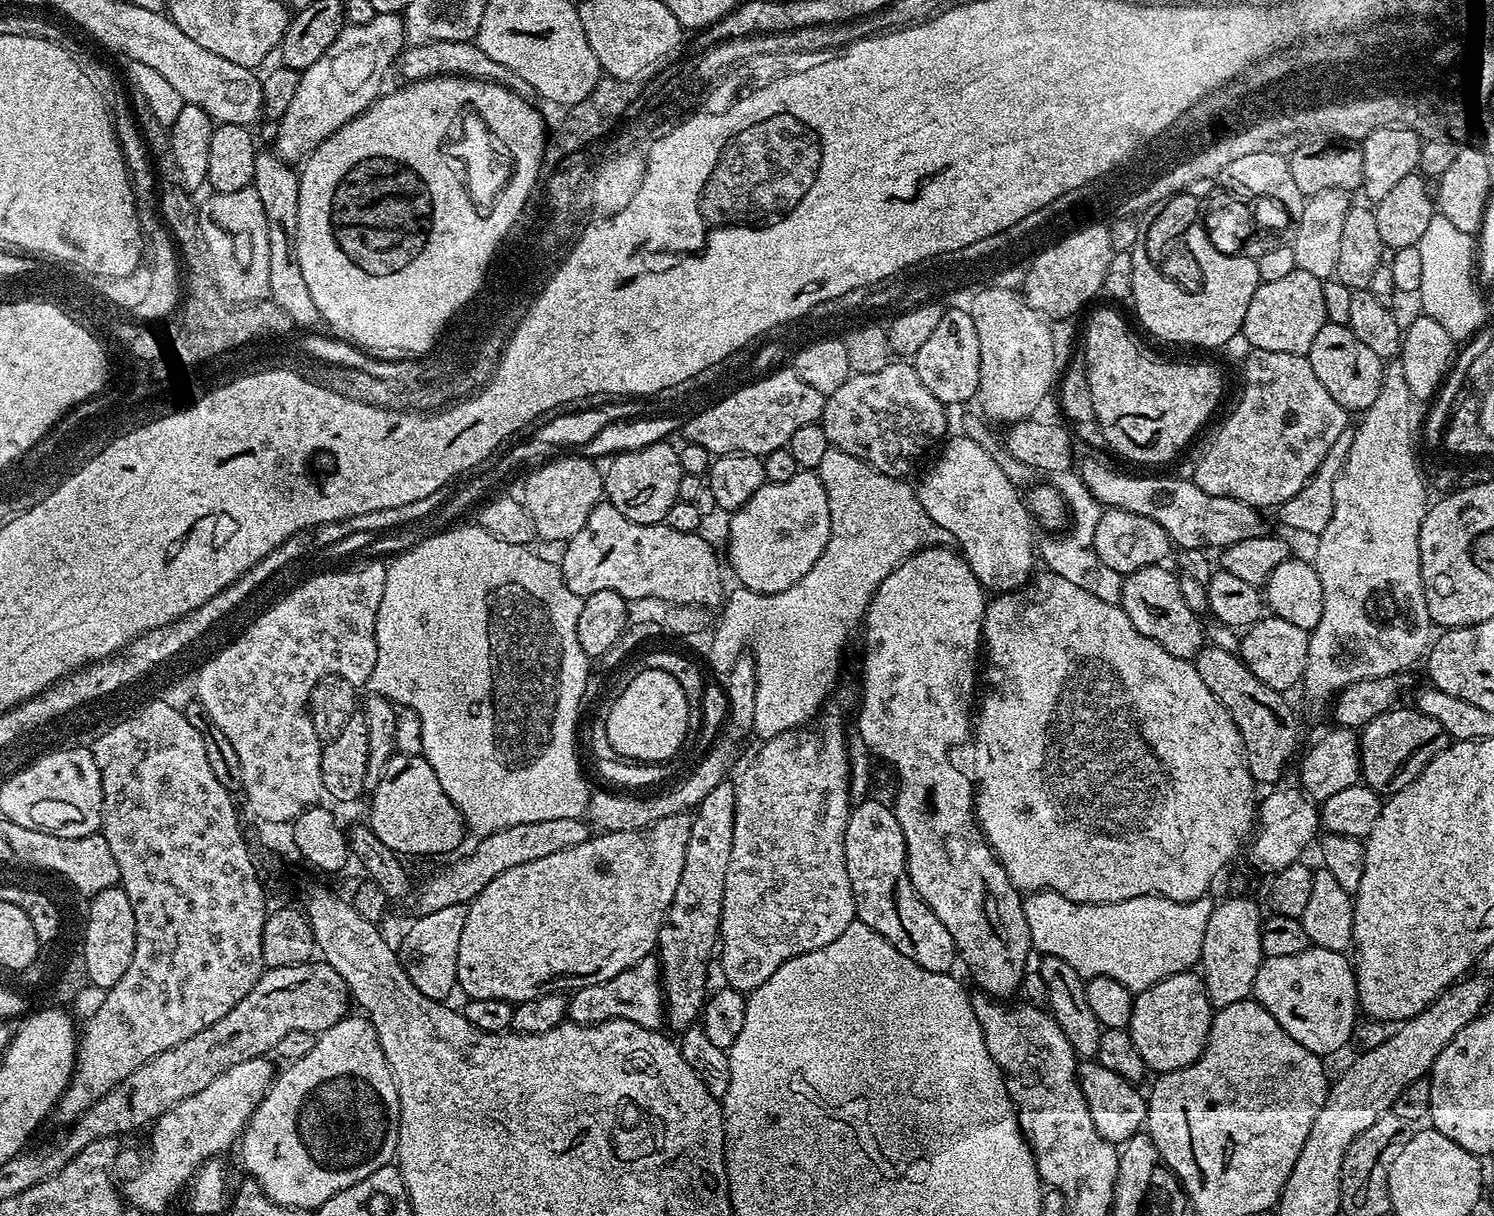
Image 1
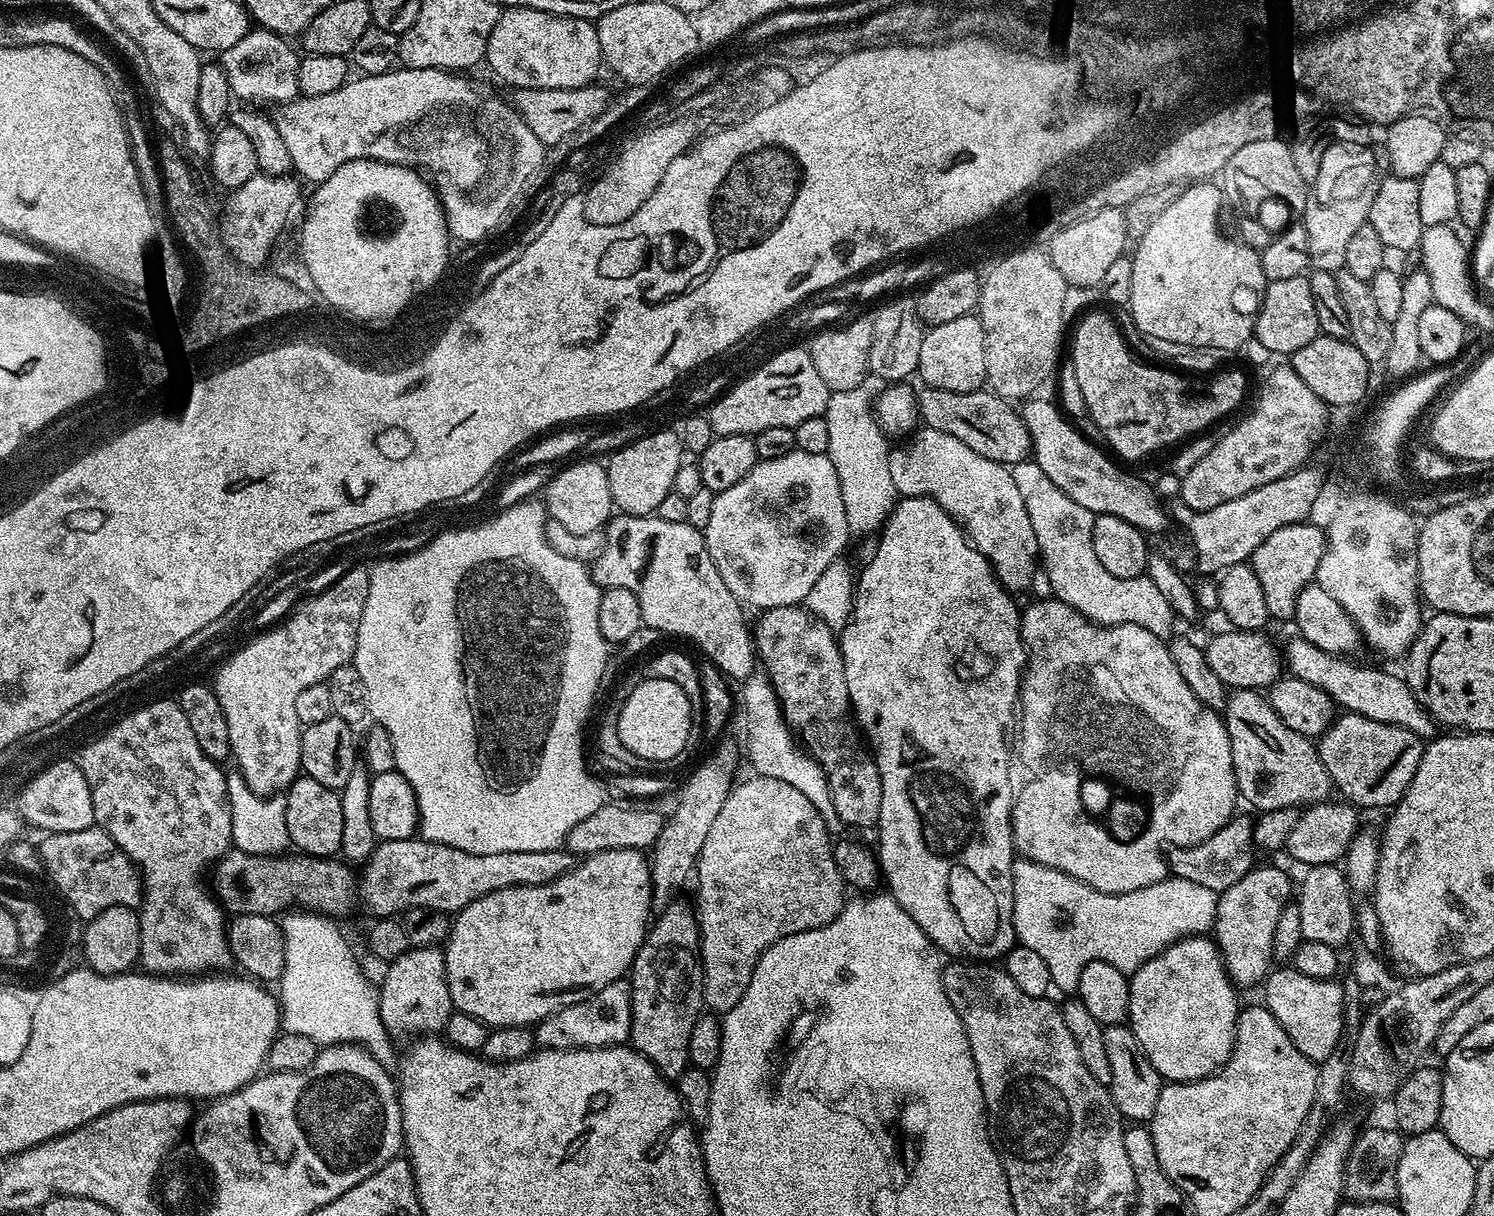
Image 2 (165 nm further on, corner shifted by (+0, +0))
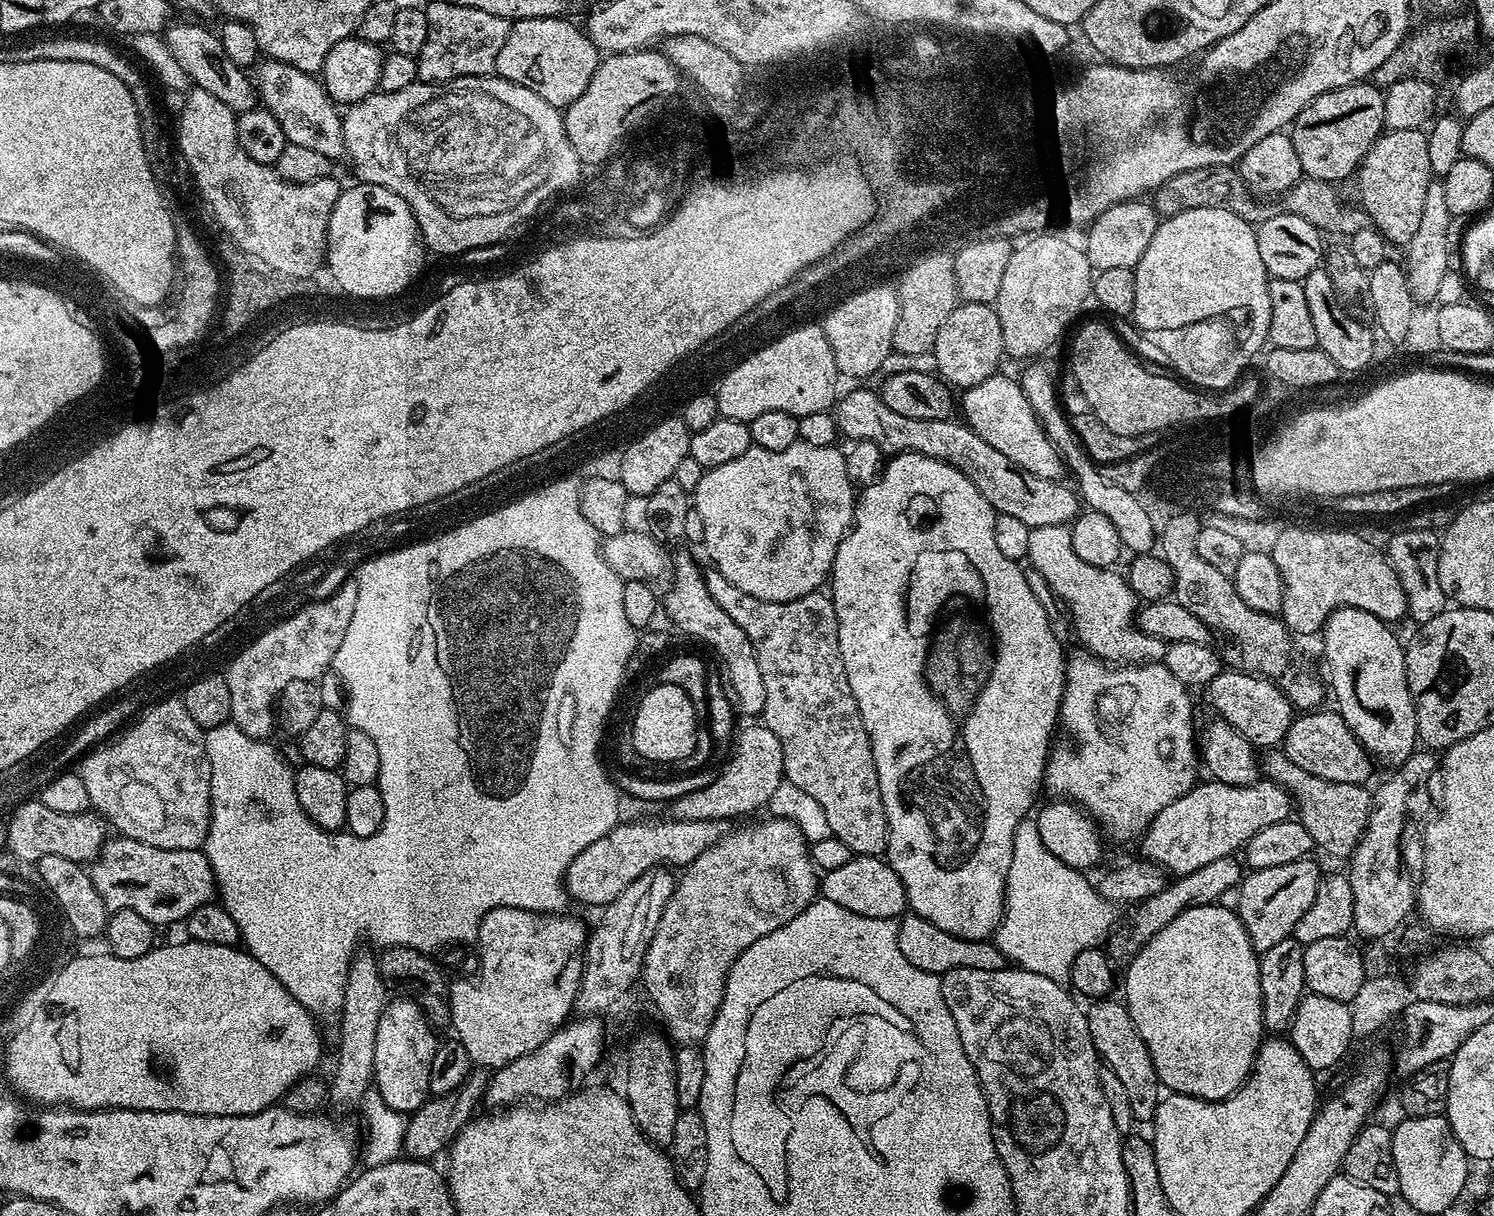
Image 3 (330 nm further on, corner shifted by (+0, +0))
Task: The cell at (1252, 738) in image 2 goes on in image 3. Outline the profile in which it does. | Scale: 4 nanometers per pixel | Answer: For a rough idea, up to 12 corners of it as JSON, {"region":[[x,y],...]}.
{"region":[[1283,750],[1263,775],[1288,791],[1328,856],[1351,857],[1368,825],[1364,784],[1306,774]]}

